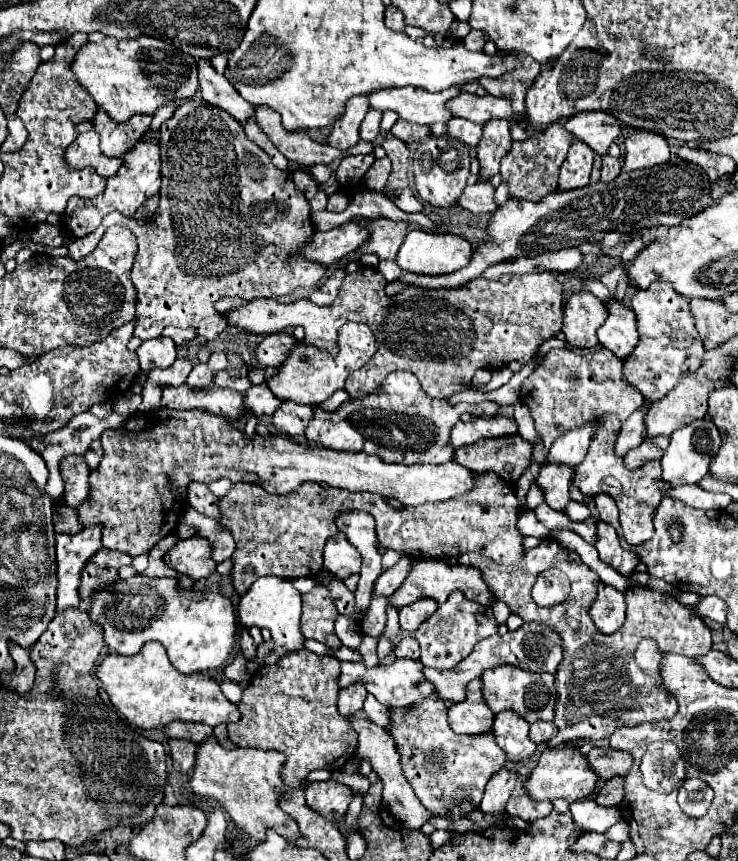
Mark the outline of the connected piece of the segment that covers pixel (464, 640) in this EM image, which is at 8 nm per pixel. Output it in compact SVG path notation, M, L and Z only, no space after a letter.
M455 590L447 598L447 602L441 604L437 612L419 626L419 630L415 632L415 638L421 644L421 662L425 666L435 670L451 670L473 652L479 640L493 634L497 634L497 620L491 612L491 606L469 602L463 596L463 592Z

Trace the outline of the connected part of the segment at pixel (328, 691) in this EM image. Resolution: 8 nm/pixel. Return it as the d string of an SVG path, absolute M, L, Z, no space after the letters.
M297 650L289 652L283 658L279 658L273 666L261 666L251 678L249 688L245 688L243 698L239 702L241 720L235 724L229 724L229 738L237 746L251 746L251 748L263 748L263 750L279 750L285 754L287 762L281 768L281 778L285 786L299 788L299 782L311 772L319 768L327 770L339 770L347 764L351 756L355 756L357 738L351 726L347 726L347 720L337 712L337 678L339 678L339 660L333 656L319 656L309 650Z

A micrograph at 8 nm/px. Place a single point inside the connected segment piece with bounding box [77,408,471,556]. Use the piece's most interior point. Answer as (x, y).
(173, 447)

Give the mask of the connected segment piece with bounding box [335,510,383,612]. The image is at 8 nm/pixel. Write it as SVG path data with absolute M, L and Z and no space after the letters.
M351 510L347 514L341 514L335 522L337 522L339 532L343 532L347 536L347 540L359 550L359 554L363 558L363 566L359 572L361 578L359 578L359 584L355 590L357 608L363 612L363 610L367 610L367 606L371 602L373 582L383 572L379 540L377 540L377 532L375 532L375 520L367 512Z

